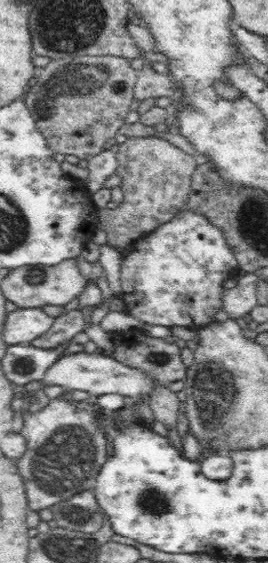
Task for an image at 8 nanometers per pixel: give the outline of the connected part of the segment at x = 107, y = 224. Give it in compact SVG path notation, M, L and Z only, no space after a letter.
M128 137L124 143L118 144L116 157L116 170L114 175L120 178L119 190L122 192L122 202L111 204L96 212L97 222L94 228L106 232L106 243L118 252L124 254L134 242L149 232L152 232L161 223L172 218L173 214L188 208L191 205L191 176L198 165L192 155L172 145L168 140L157 137Z

